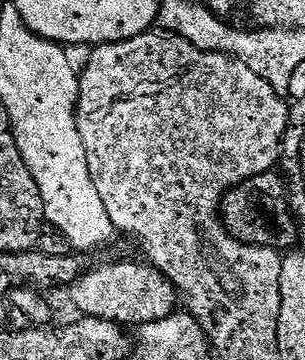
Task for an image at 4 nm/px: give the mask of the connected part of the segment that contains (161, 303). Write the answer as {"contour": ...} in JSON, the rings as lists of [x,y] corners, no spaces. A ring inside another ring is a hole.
{"contour":[[[105,263],[80,275],[67,288],[69,299],[87,319],[102,319],[112,323],[140,328],[142,323],[154,323],[174,314],[178,306],[177,291],[155,268],[141,263]]]}

